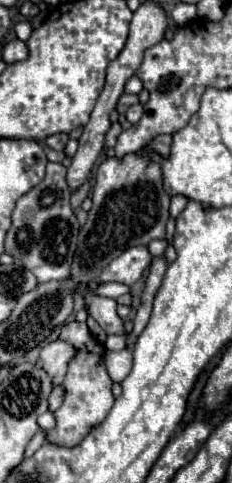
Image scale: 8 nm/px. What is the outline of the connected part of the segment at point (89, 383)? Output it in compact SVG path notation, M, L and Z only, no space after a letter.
M77 321L65 323L61 327L59 339L69 343L75 349L75 355L69 361L69 369L67 369L67 375L63 381L63 389L65 389L63 405L55 411L57 425L47 431L47 443L59 445L59 447L75 447L89 435L89 431L93 427L103 423L105 415L113 407L115 397L111 393L111 379L109 379L109 373L105 369L105 361L103 361L105 347L89 331L87 323L77 323Z

